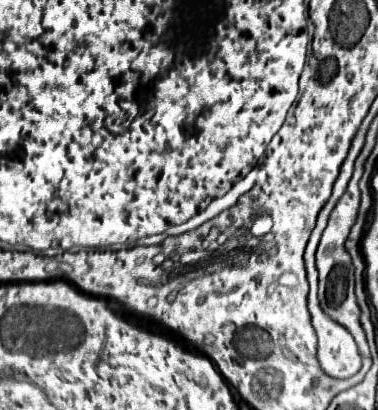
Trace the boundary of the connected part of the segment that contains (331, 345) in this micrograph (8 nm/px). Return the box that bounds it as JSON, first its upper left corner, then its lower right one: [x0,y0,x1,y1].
[304,200,362,378]

